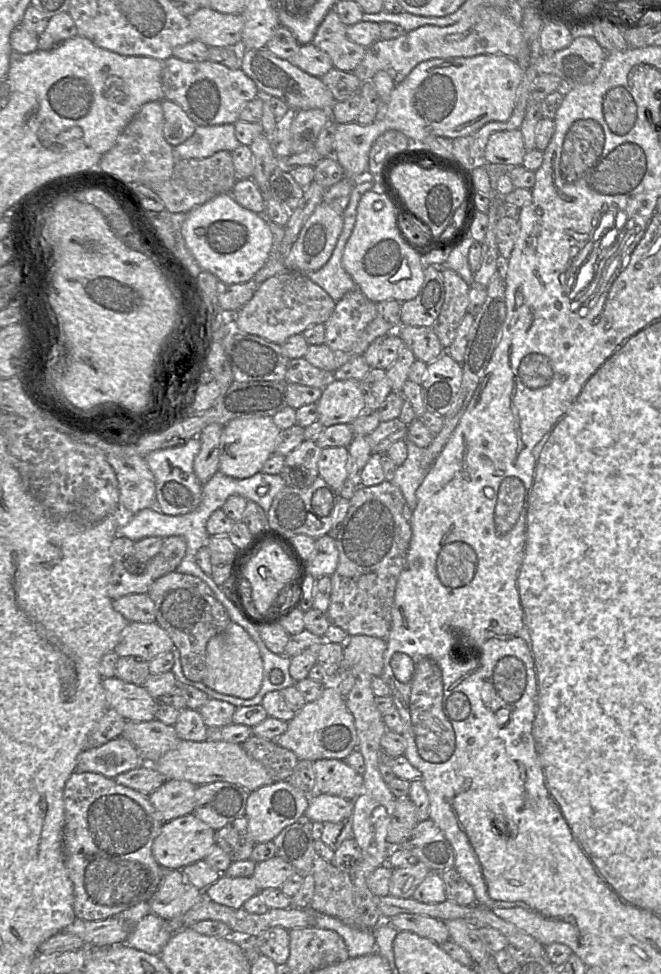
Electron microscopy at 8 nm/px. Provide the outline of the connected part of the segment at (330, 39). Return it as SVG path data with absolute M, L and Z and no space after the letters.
M333 8L318 26L311 43L330 56L334 68L352 72L362 61L366 48L351 41L346 29Z

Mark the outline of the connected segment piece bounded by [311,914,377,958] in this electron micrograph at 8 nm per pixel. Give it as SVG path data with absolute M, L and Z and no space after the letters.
M315 914L314 926L311 927L333 930L338 933L343 938L351 958L377 952L373 929L351 927L339 919L325 914Z

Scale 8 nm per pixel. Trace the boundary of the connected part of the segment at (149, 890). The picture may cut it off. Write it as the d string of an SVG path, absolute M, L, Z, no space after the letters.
M73 772L65 783L63 790L63 799L65 805L65 824L63 849L64 860L68 875L74 888L74 912L78 919L86 921L99 921L118 916L123 911L141 903L148 902L157 891L162 880L162 868L152 854L152 845L155 838L159 835L164 822L151 804L148 795L142 794L136 790L116 783L112 778L107 778L102 774L92 772L78 773Z

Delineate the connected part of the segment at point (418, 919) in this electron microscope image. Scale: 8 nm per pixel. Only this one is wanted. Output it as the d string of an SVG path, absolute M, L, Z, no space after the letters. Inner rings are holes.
M401 913L386 919L399 931L410 931L441 945L450 939L445 921L422 914Z

